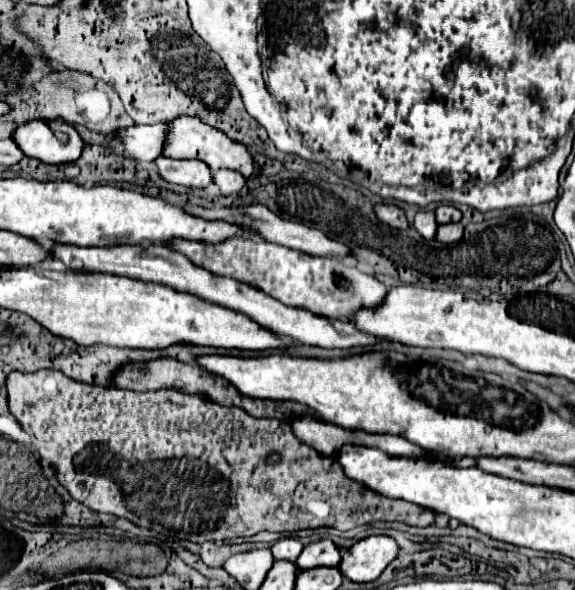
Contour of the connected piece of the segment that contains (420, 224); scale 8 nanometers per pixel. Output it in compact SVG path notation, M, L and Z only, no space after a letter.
M420 210L420 212L416 214L416 218L414 218L414 228L416 228L424 238L434 238L436 228L438 228L436 218L434 218L434 212L432 212L432 210L428 210L428 212Z

